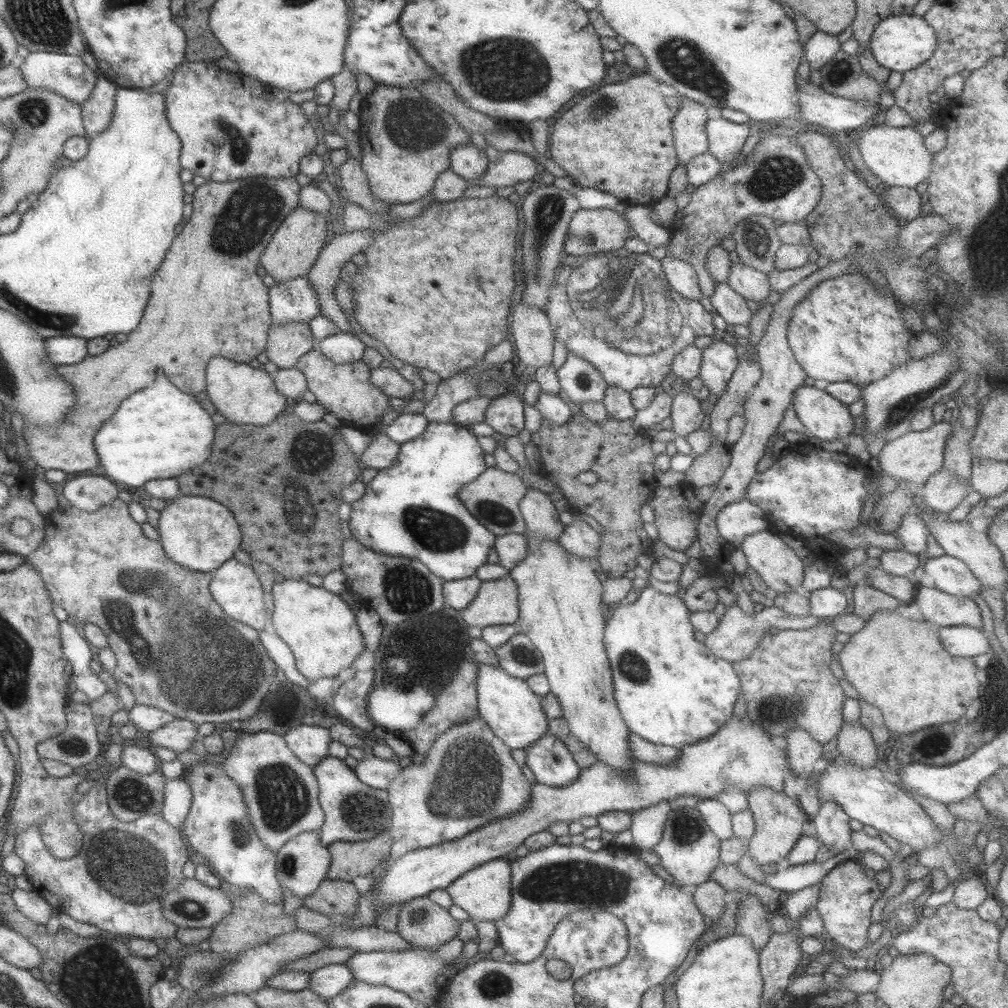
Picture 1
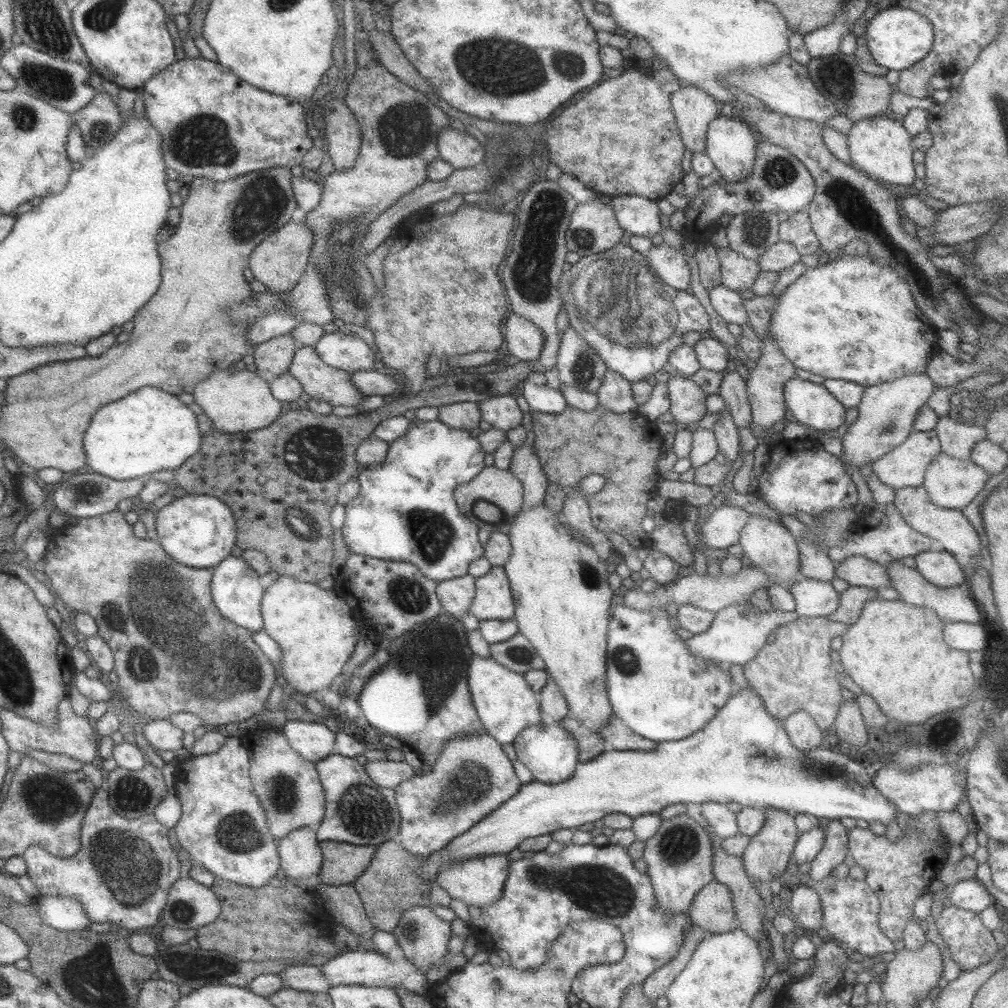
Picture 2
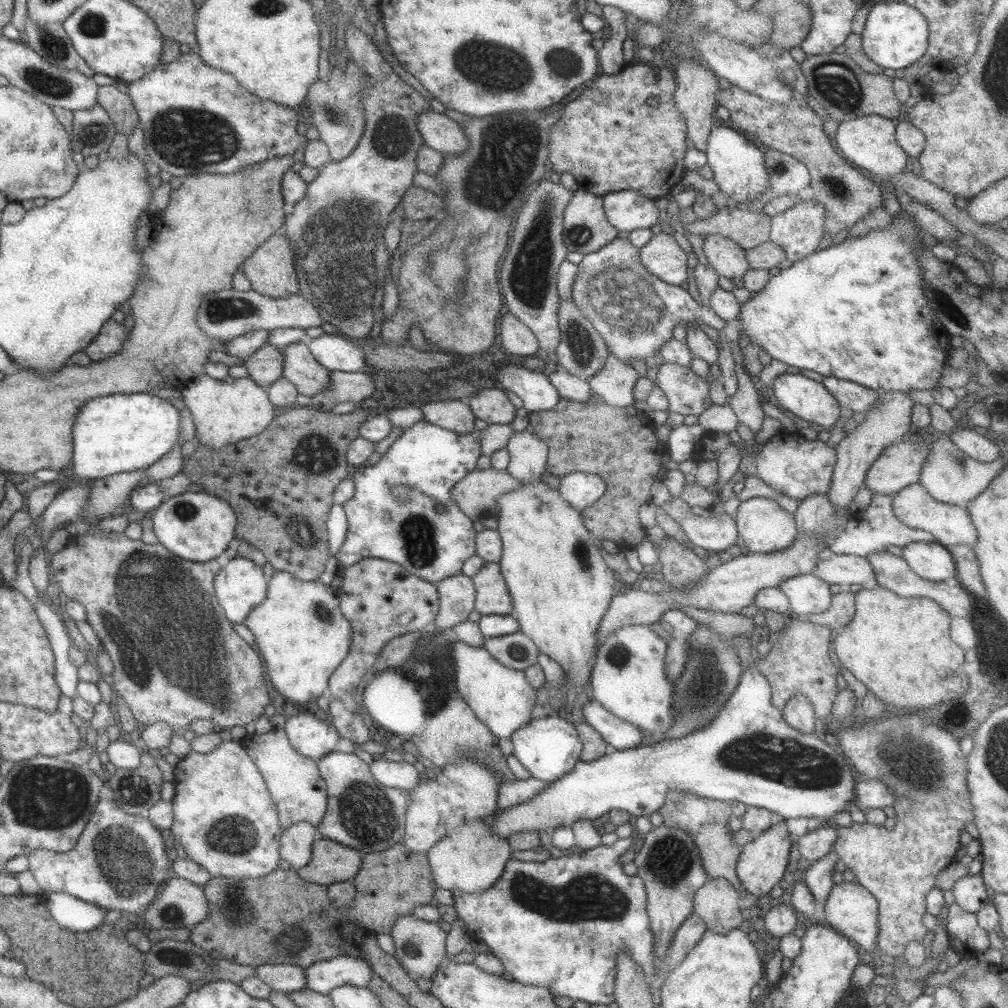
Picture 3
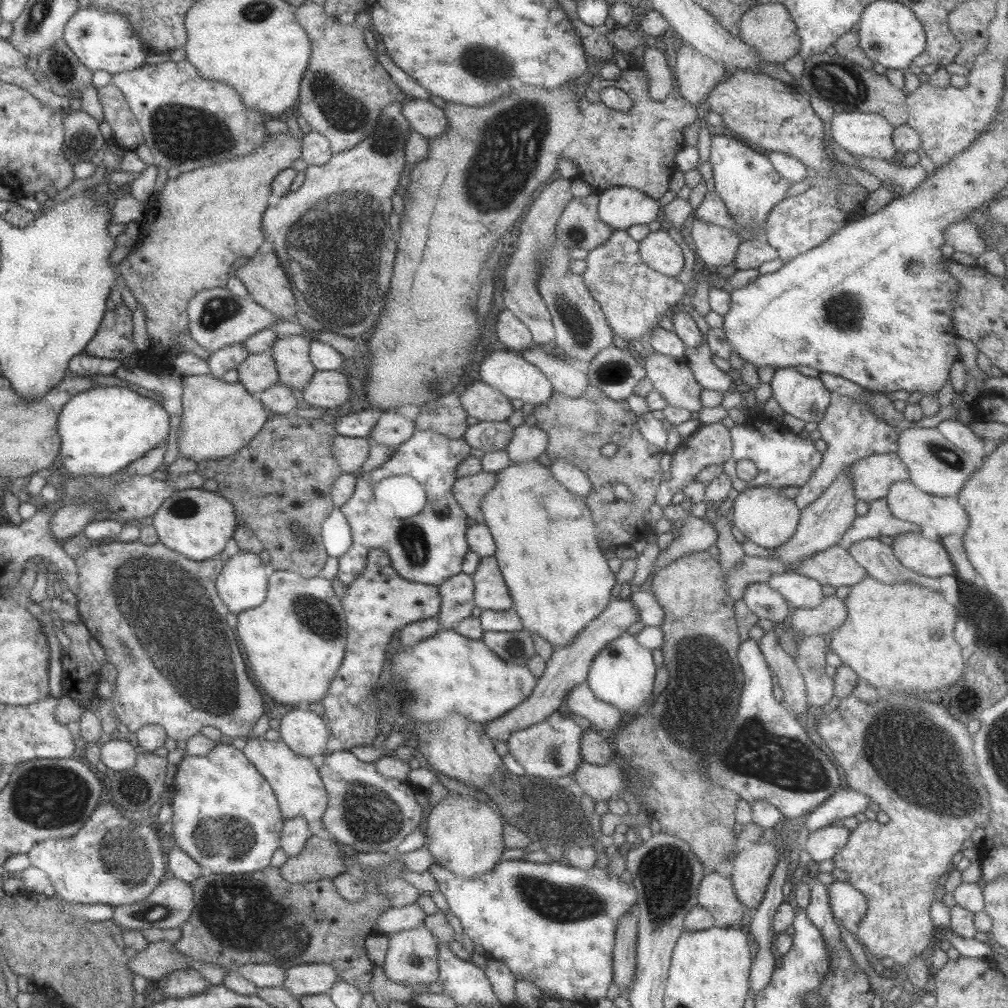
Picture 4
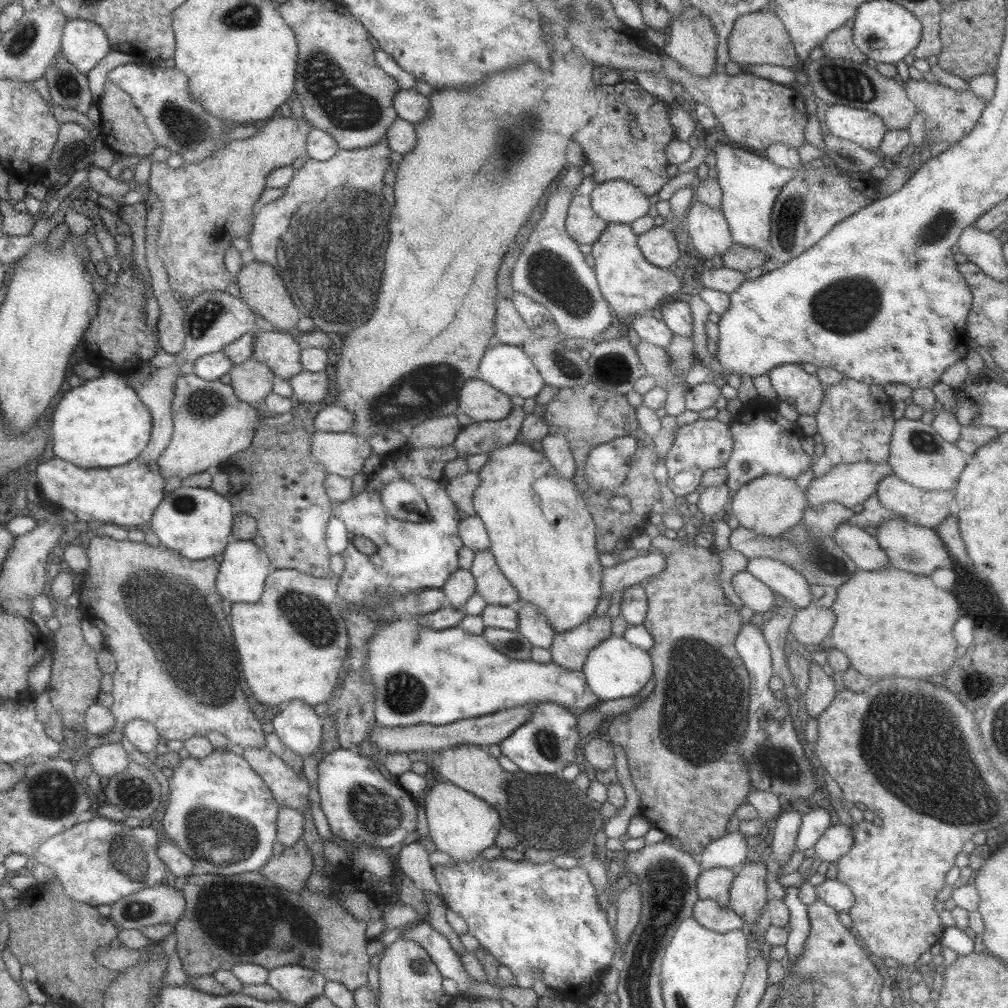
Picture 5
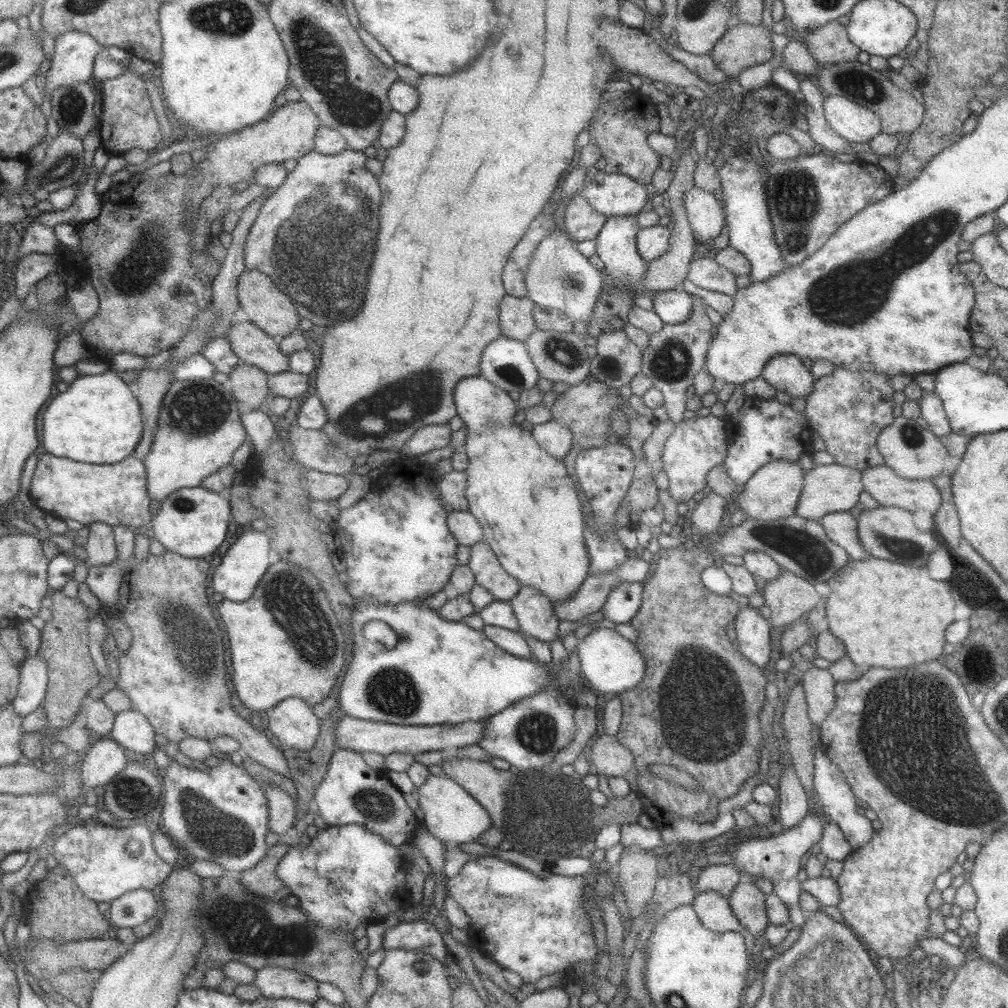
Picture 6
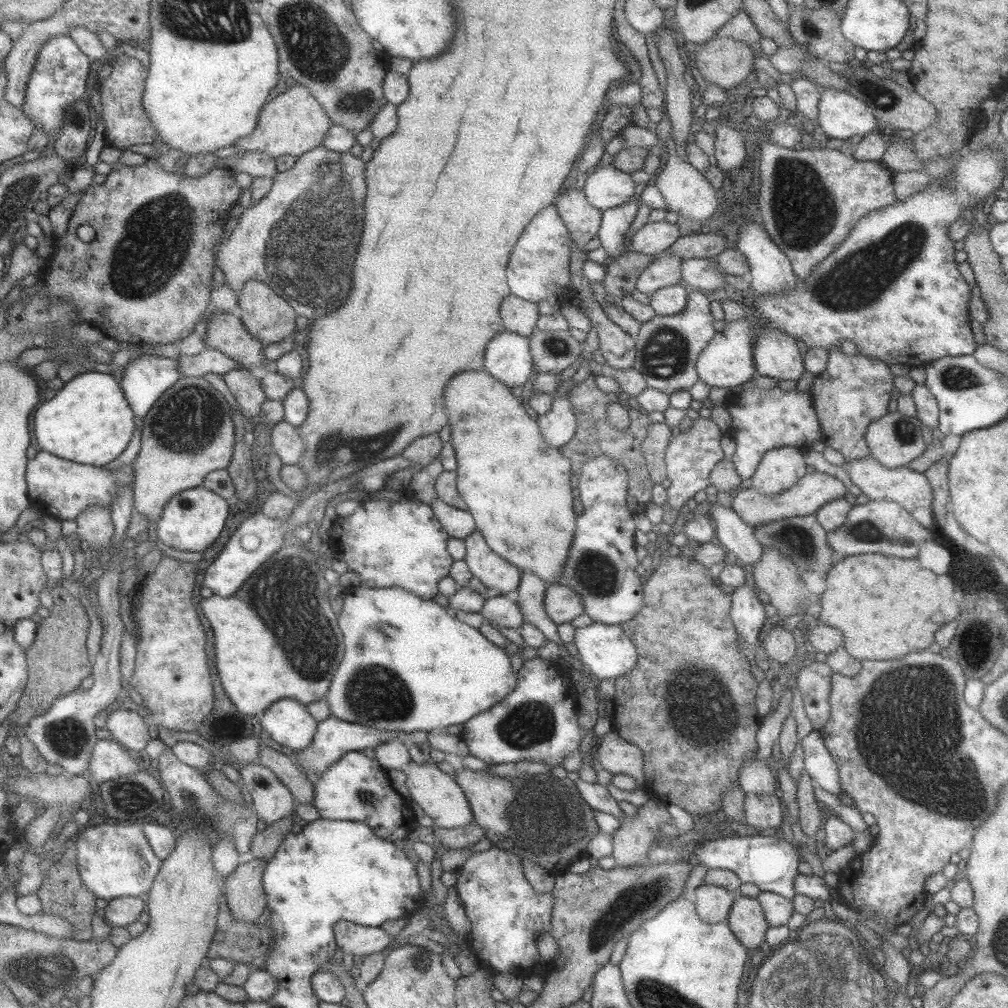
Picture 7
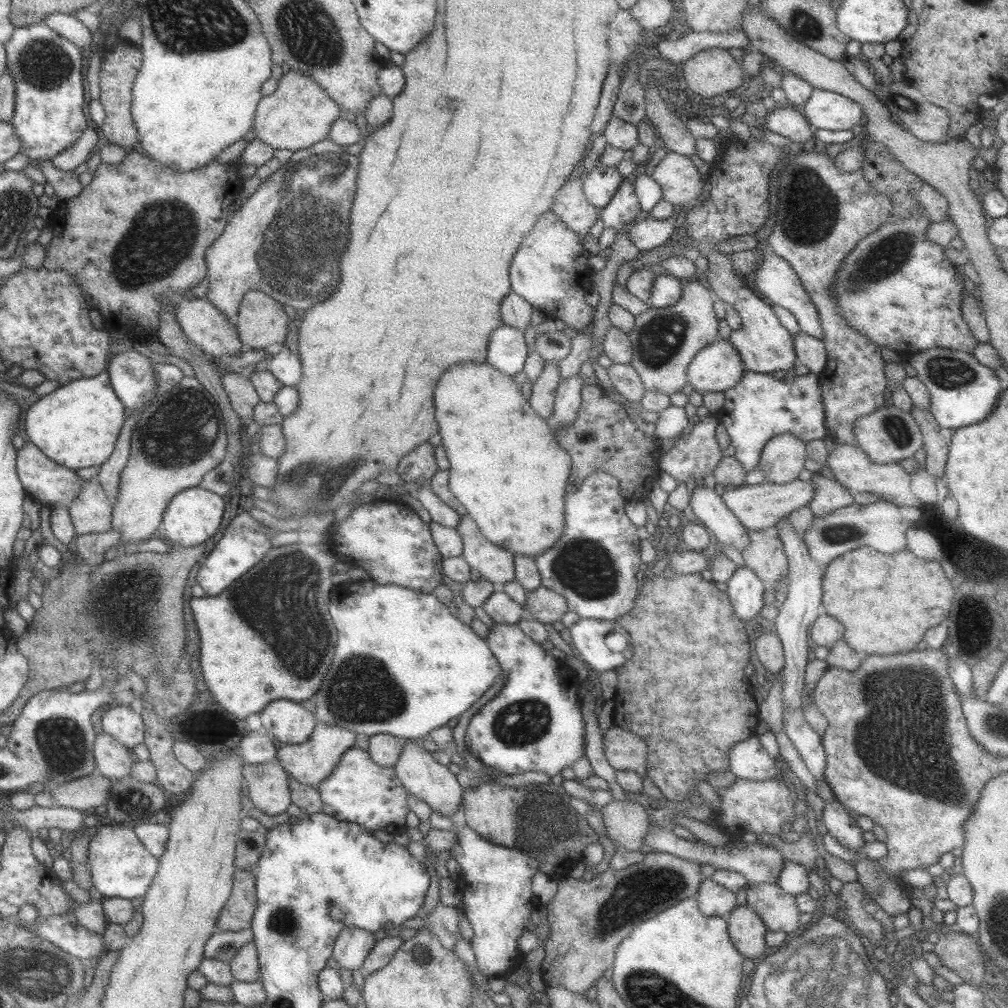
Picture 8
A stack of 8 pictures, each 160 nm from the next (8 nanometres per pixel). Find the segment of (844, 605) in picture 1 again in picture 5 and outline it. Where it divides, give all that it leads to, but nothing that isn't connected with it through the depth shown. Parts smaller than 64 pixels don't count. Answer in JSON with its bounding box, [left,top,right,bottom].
[748,557,814,608]

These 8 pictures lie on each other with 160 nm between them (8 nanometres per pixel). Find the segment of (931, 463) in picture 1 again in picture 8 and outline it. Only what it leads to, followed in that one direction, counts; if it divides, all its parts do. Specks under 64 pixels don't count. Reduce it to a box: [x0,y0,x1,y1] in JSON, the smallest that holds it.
[721,479,815,531]

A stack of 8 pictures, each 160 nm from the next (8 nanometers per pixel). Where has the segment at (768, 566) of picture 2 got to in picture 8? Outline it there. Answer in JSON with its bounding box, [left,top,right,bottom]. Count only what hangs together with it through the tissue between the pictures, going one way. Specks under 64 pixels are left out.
[759,433,807,484]

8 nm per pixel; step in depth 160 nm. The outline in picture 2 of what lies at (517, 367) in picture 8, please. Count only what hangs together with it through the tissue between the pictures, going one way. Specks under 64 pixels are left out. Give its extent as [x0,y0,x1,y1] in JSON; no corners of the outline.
[522,379,567,414]

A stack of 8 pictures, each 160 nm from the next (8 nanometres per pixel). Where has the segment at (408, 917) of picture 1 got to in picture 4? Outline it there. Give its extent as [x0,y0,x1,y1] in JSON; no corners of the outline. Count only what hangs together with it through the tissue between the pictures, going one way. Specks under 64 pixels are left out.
[383,925,438,1004]

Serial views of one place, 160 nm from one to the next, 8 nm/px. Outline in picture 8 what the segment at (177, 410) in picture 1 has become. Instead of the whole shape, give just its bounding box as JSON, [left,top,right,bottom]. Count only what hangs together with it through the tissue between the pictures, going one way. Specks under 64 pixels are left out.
[24,371,126,470]

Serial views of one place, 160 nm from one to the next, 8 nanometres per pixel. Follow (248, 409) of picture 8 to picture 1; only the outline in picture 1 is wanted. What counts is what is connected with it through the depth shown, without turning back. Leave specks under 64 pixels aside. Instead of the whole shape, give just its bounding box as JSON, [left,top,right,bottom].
[265,322,316,369]

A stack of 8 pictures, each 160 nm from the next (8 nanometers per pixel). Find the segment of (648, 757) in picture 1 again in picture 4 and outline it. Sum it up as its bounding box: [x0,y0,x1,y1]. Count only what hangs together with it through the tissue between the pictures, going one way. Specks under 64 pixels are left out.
[564,683,625,730]

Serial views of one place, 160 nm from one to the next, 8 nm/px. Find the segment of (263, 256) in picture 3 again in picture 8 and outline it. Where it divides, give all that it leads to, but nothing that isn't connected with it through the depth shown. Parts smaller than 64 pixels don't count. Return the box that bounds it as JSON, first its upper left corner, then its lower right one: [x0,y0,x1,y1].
[235,290,291,350]

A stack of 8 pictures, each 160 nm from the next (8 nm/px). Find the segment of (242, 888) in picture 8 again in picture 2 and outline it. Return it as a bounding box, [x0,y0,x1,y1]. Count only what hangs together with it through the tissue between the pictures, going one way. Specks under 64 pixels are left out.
[315,841,376,885]

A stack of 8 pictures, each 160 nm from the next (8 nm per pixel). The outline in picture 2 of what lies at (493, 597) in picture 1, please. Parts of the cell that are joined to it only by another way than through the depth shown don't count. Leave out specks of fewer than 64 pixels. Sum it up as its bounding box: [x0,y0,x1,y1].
[468,566,515,620]

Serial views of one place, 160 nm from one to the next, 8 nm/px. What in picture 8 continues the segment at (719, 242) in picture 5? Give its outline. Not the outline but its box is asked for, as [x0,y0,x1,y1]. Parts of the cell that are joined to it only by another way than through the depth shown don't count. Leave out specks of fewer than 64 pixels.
[651,151,707,211]

